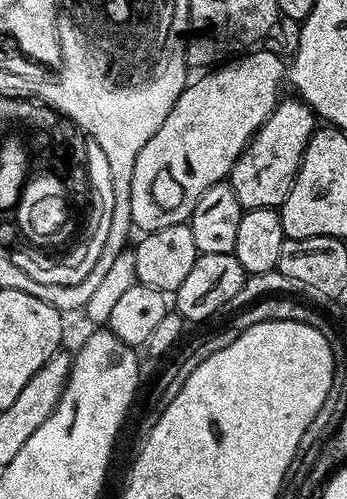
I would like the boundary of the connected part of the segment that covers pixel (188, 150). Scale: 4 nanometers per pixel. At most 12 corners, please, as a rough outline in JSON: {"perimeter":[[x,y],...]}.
{"perimeter":[[251,50],[192,79],[141,147],[140,233],[190,221],[277,103]]}

